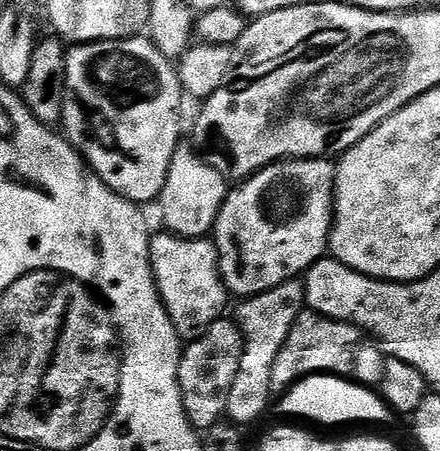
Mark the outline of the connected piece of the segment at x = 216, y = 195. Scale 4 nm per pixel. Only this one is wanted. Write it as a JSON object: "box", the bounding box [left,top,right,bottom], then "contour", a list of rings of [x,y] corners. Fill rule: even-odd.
{"box":[160,146,228,238],"contour":[[[179,146],[168,170],[166,187],[162,189],[160,205],[166,211],[166,224],[171,233],[183,238],[206,238],[213,233],[218,212],[226,201],[228,183],[206,160],[201,160],[190,148]]]}

